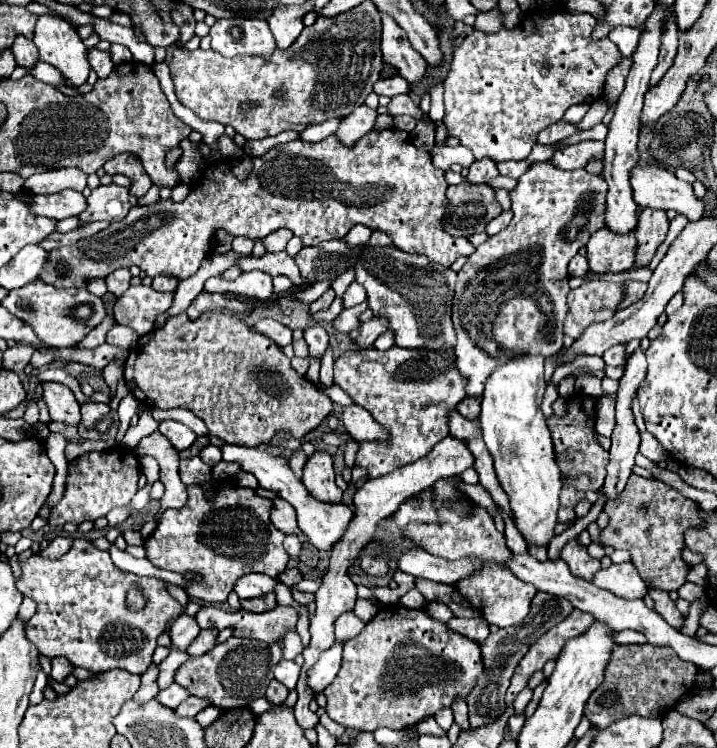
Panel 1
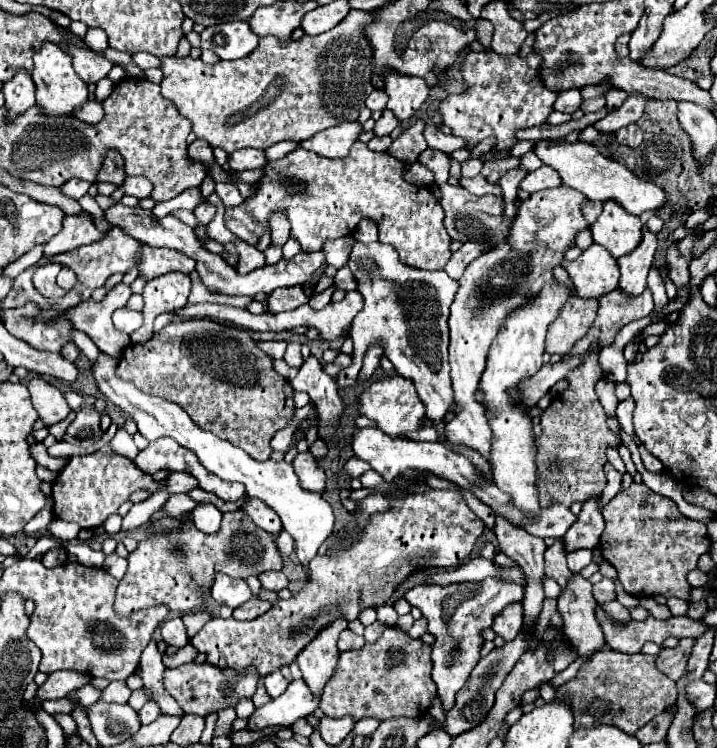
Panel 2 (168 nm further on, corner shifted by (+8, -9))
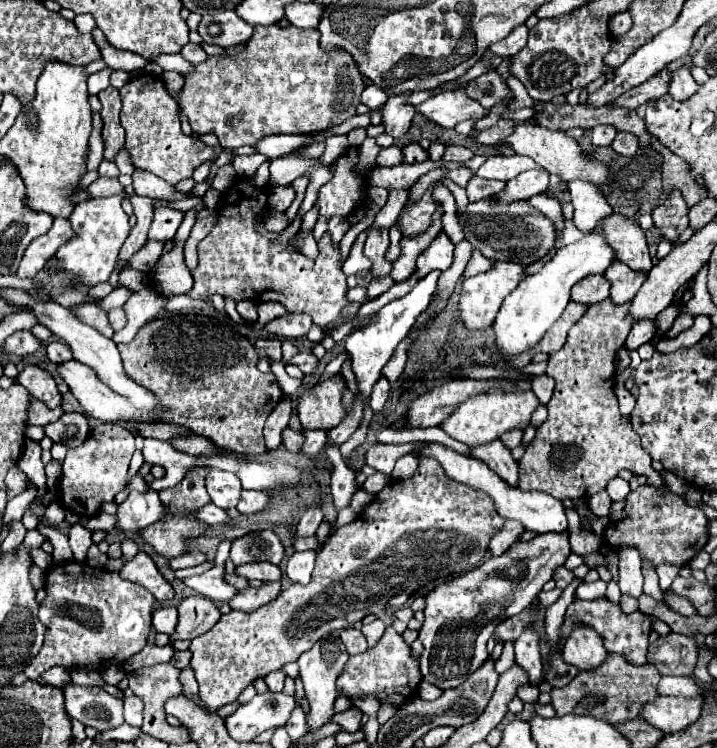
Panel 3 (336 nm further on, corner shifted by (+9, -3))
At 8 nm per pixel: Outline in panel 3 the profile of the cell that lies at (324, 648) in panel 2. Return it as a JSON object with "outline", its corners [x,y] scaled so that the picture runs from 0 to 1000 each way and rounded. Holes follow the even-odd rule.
{"outline":[[[448,854],[442,857],[434,870],[423,873],[414,886],[417,886],[417,894],[420,894],[420,910],[425,916],[425,926],[428,926],[428,937],[434,943],[434,953],[428,959],[428,969],[431,969],[431,977],[439,977],[445,975],[450,967],[456,967],[464,956],[464,940],[470,934],[470,918],[467,918],[467,908],[470,902],[478,897],[481,886],[487,881],[487,873],[481,870],[481,862],[473,857],[473,854]]]}

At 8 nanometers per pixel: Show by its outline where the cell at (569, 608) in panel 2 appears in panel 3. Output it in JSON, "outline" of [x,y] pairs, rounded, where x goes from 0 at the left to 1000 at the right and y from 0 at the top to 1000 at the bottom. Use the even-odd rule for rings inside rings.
{"outline":[[[805,833],[796,844],[796,849],[788,854],[782,878],[788,886],[799,886],[805,894],[824,894],[830,889],[838,889],[847,870],[841,865],[838,849],[827,844],[827,838]]]}

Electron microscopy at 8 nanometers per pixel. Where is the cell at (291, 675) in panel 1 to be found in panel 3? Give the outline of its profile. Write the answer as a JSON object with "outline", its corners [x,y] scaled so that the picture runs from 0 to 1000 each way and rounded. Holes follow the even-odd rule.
{"outline":[[[392,894],[378,897],[378,900],[370,905],[370,913],[372,913],[375,924],[395,924],[395,910],[397,910],[397,897],[392,897]]]}

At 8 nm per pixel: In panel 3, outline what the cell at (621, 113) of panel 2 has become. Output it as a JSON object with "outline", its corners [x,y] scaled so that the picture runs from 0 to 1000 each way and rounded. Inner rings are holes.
{"outline":[[[833,167],[824,172],[824,178],[827,178],[827,194],[833,197],[847,197],[858,186],[858,172],[849,167]]]}

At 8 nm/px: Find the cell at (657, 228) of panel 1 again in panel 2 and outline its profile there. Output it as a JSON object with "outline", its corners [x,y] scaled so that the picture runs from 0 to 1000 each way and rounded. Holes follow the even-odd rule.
{"outline":[[[898,303],[895,325],[881,338],[862,346],[868,392],[887,397],[901,386],[901,368],[909,357],[912,336],[915,336],[915,314]]]}

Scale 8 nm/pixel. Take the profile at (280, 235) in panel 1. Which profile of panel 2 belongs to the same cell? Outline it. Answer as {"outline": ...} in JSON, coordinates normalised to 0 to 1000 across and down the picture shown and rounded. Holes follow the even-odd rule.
{"outline":[[[382,285],[377,290],[377,306],[379,306],[379,328],[396,328],[404,317],[404,295],[399,295],[399,285]]]}

